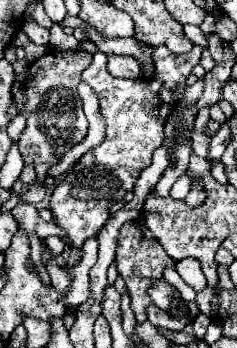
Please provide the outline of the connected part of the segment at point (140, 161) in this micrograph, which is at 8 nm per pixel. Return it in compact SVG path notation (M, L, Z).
M163 46L152 48L157 74L151 80L145 76L139 80L115 78L105 68L107 56L103 52L93 56L93 64L83 72L81 80L87 82L99 98L99 108L107 120L105 140L77 160L61 178L49 202L55 222L67 230L75 248L81 248L83 242L107 222L111 204L123 200L123 196L133 190L141 170L151 164L153 152L165 142L167 116L171 116L177 104L173 88L187 86L185 80L199 62L201 52L201 46L193 46L189 54L173 54Z

